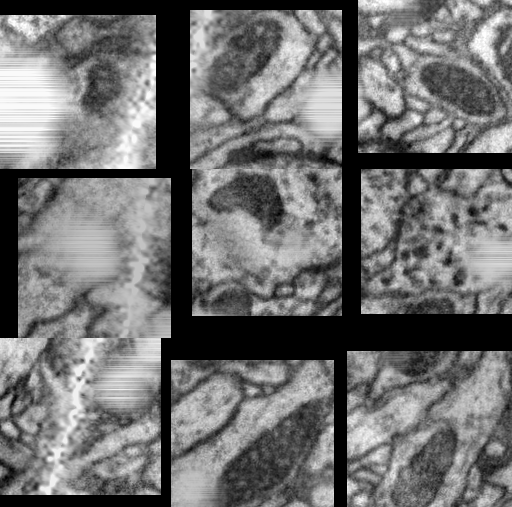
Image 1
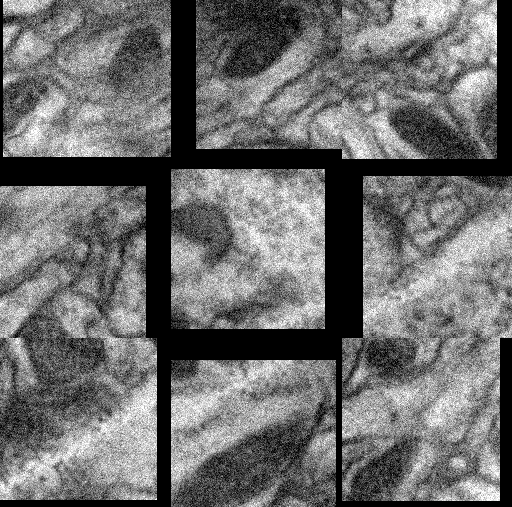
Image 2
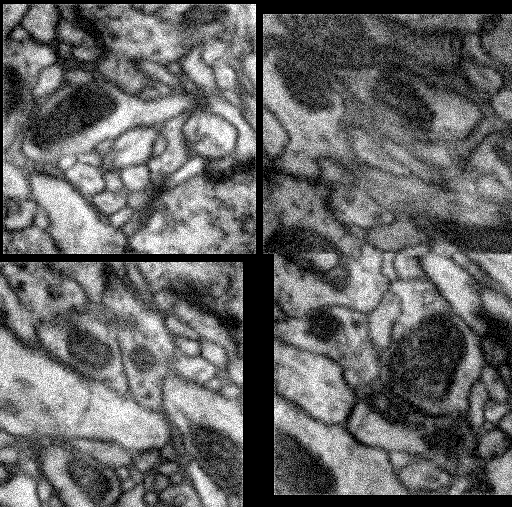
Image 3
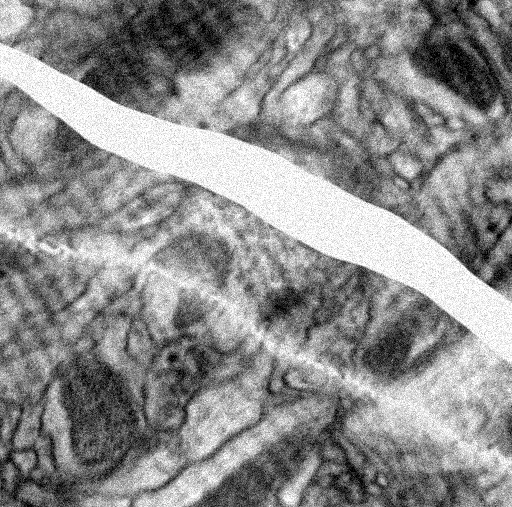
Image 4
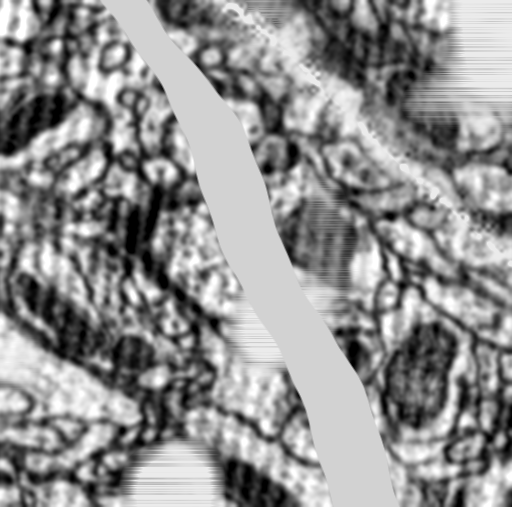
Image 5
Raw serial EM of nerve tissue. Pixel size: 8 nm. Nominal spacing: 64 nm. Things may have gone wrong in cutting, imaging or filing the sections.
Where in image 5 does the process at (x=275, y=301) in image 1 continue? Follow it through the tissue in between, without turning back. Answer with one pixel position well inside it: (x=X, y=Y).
(x=355, y=340)

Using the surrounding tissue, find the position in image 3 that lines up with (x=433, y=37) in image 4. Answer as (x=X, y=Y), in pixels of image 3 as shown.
(x=95, y=85)

